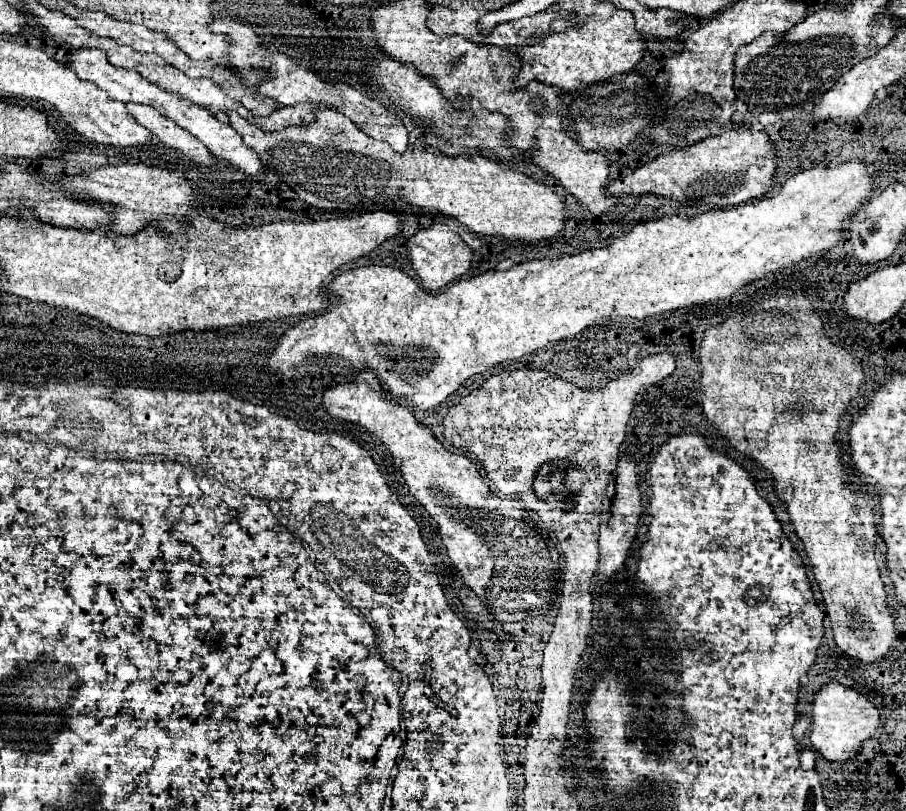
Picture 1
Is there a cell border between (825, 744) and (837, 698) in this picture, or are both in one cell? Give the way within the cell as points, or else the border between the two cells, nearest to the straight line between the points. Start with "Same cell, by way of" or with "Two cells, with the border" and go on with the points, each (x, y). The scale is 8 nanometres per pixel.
Same cell, by way of (834, 736)

